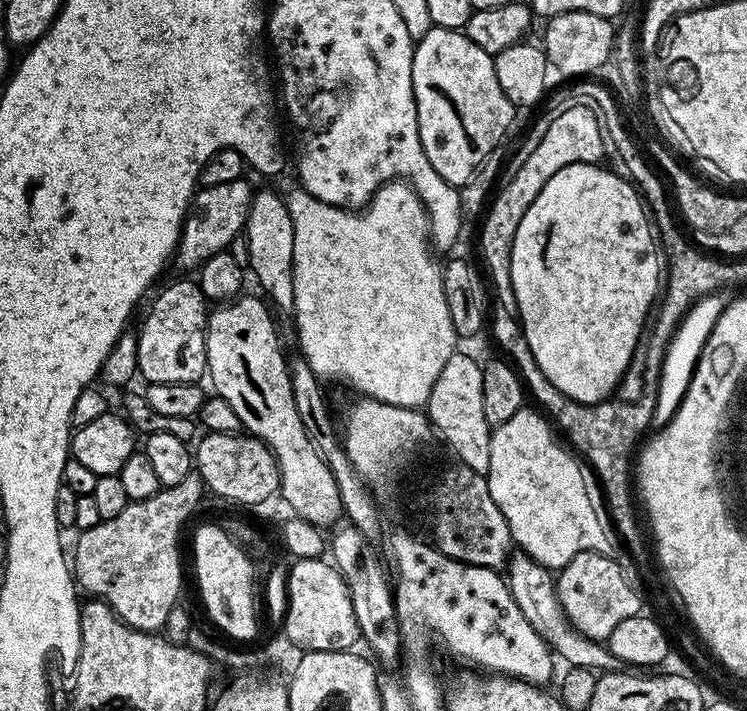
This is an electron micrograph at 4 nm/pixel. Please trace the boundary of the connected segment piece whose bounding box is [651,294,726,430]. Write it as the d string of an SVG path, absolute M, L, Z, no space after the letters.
M705 294L688 309L688 313L683 320L676 325L676 332L672 335L672 340L668 343L668 353L664 359L664 369L660 379L660 389L658 390L658 402L654 406L651 427L659 430L667 426L672 421L682 398L688 389L690 378L696 372L696 363L704 349L706 338L715 332L719 323L720 315L723 314L726 301L720 294Z

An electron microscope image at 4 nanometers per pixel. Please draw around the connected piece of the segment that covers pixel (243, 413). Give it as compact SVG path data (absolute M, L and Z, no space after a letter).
M241 294L234 300L221 303L208 313L208 328L204 331L208 359L207 379L212 379L212 384L216 387L213 388L215 395L221 396L230 404L234 414L240 419L243 431L261 440L274 454L280 471L279 495L284 496L285 502L293 508L292 512L313 525L335 525L342 516L338 482L334 482L330 466L326 466L322 454L316 449L314 442L310 442L310 434L306 434L302 418L298 418L298 409L294 407L294 390L290 386L288 360L280 349L279 338L276 337L273 313L259 295L256 295L257 297L248 295Z

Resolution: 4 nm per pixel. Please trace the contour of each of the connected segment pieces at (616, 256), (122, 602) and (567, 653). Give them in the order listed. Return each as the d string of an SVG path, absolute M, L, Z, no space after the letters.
M576 163L558 170L542 186L541 193L530 204L530 210L526 210L526 214L522 214L522 222L518 222L518 234L514 234L514 246L510 250L510 282L514 286L518 323L520 329L524 331L526 346L530 346L530 354L534 354L534 362L538 366L538 370L542 370L544 377L559 392L566 394L566 398L579 404L600 404L615 393L616 387L624 376L626 366L634 354L634 346L638 342L640 331L644 329L645 323L657 303L658 293L661 291L660 264L662 268L662 260L661 257L660 260L656 257L657 241L654 239L654 228L650 223L649 213L642 203L641 194L624 176L625 181L622 177L615 176L614 173L607 172L604 168L607 167L601 166L599 163Z
M193 474L182 478L178 486L161 488L145 500L129 502L122 514L101 520L98 526L80 532L76 540L76 560L74 556L74 579L81 589L88 591L89 597L102 600L116 612L116 617L124 624L140 632L159 633L170 610L177 607L180 596L180 531L192 516L192 511L206 496L203 480Z
M516 550L508 557L506 583L514 602L518 602L518 610L522 610L526 622L534 626L537 634L547 642L548 647L559 659L561 656L565 660L563 662L565 665L573 668L591 668L600 674L617 671L618 661L601 641L586 638L569 624L560 608L556 582L549 569L544 568L534 558L527 556L525 552Z

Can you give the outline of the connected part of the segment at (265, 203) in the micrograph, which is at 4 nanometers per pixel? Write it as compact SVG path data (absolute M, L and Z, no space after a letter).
M257 191L250 202L242 236L248 239L246 264L260 283L259 291L277 313L280 311L282 315L291 317L294 313L294 222L286 200L276 192Z

